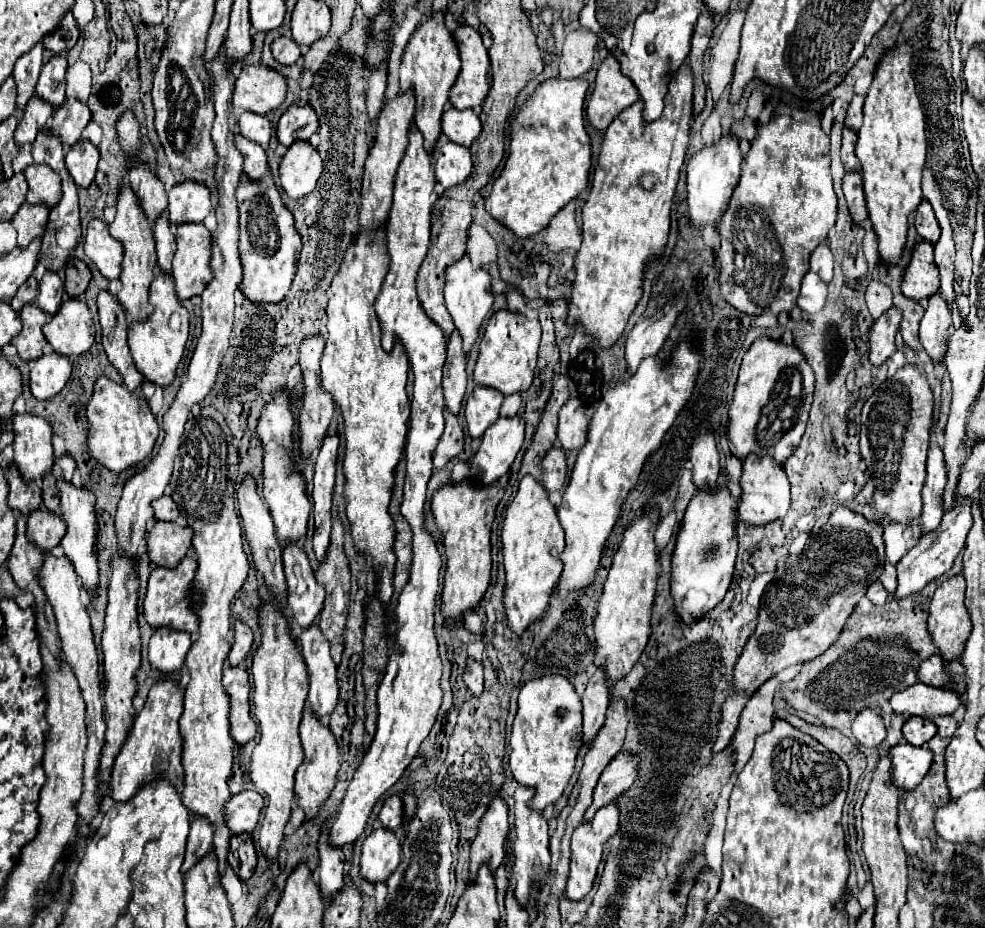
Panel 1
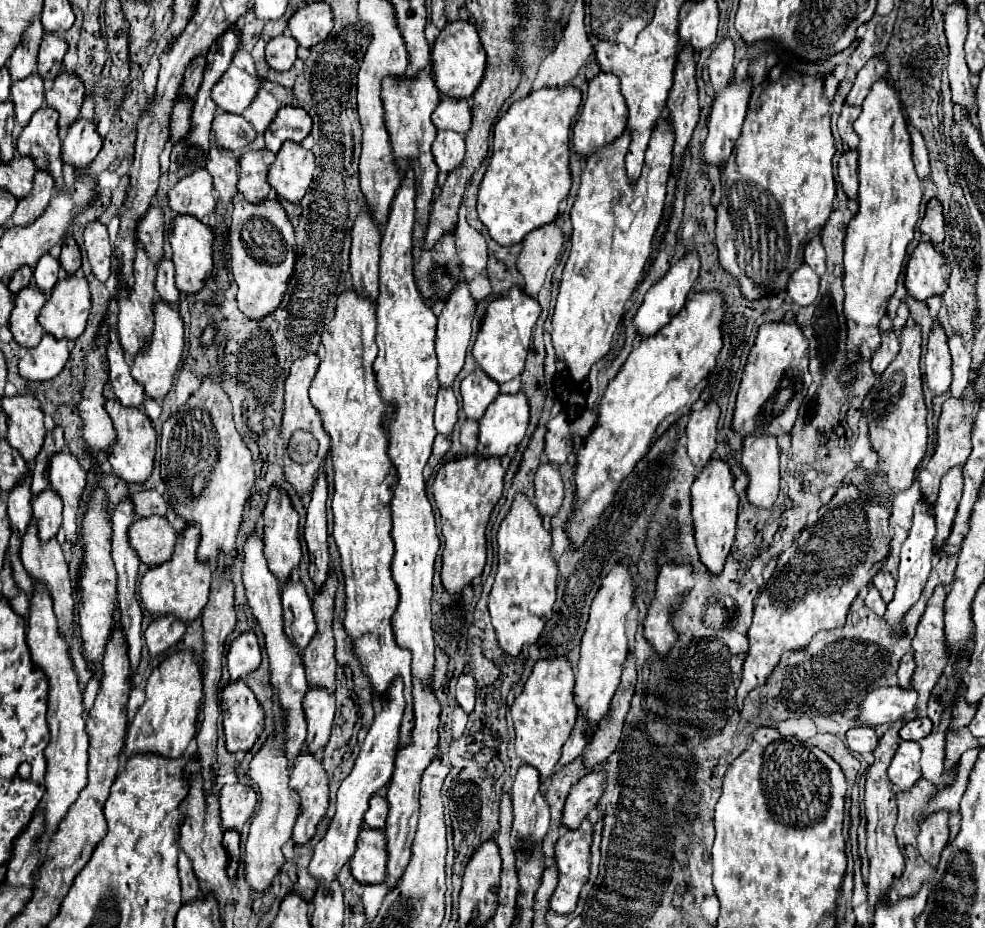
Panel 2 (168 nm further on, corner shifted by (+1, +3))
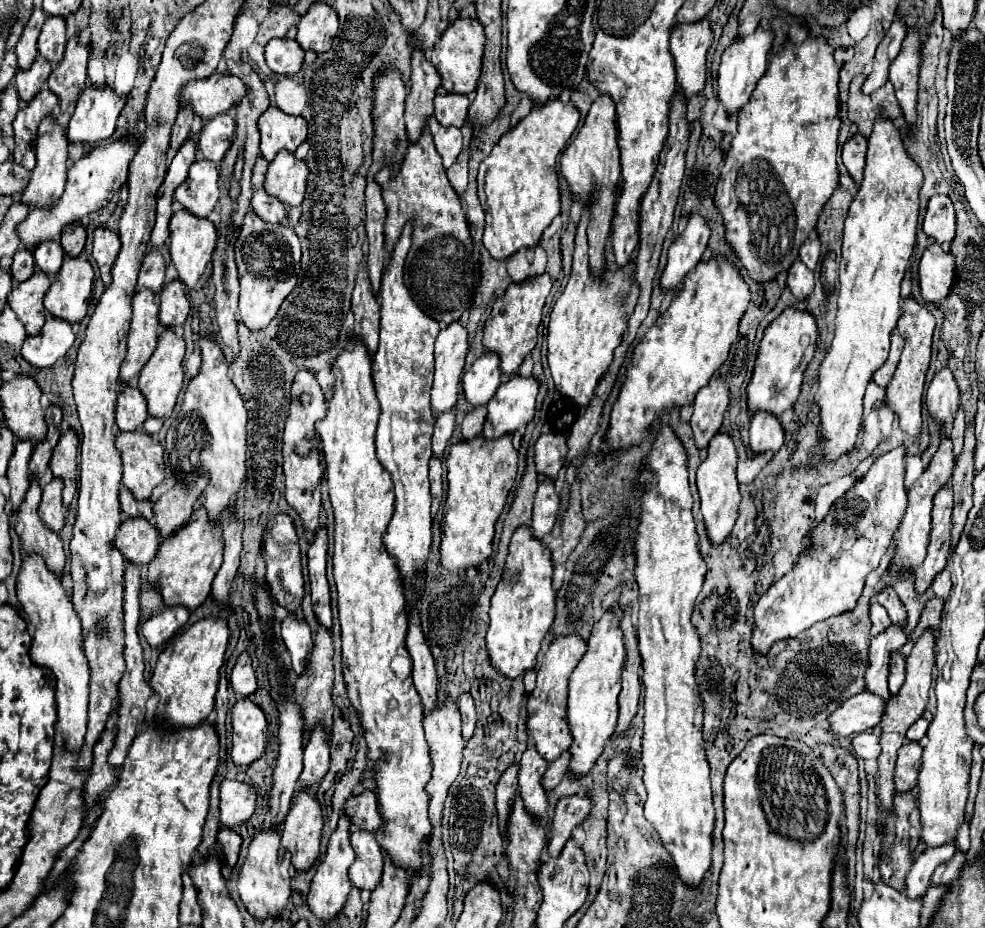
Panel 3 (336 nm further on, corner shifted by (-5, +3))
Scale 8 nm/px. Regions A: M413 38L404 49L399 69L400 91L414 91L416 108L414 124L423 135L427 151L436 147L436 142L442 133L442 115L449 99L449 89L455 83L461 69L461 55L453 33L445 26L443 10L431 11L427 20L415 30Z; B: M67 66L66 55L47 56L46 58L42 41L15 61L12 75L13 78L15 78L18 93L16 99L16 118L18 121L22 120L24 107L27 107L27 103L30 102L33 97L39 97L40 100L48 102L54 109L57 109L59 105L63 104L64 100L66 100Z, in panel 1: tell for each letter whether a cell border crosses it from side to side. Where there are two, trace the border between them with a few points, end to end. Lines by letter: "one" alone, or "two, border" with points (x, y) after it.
A: one
B: two, border (45, 57), (35, 84), (36, 96)

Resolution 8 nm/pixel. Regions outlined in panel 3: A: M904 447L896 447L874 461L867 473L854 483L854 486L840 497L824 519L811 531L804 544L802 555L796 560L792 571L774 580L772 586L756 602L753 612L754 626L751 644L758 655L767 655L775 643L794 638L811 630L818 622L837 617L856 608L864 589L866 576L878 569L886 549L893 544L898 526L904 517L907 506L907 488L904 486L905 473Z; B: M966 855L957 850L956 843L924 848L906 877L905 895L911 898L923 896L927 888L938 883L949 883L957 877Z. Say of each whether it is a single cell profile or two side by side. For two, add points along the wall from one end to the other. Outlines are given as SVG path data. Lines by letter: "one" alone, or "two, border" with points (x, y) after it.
A: one
B: two, border (957, 850), (948, 860), (942, 862), (933, 871), (927, 884), (928, 887)

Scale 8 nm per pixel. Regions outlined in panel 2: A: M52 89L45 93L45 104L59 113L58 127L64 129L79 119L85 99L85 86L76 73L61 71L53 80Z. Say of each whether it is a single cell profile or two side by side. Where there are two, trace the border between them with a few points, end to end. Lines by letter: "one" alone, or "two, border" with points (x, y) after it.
A: one

